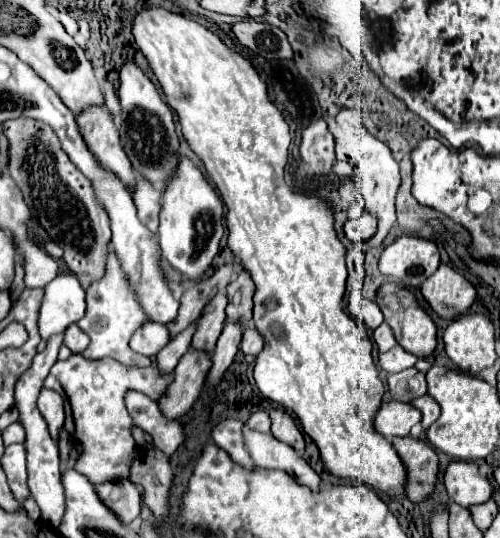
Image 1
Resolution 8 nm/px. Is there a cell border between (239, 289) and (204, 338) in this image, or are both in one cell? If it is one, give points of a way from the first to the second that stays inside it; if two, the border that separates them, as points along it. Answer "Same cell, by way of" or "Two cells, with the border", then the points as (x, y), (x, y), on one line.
Two cells, with the border (225, 291), (229, 298), (229, 304), (226, 308), (227, 321)

